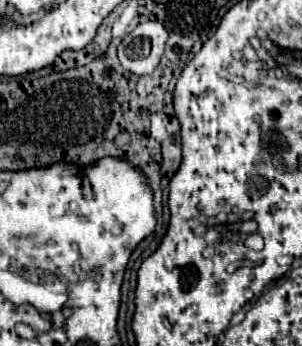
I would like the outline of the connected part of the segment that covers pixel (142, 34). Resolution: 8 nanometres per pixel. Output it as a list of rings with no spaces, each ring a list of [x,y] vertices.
[[[142,22],[118,44],[118,60],[132,74],[152,74],[158,66],[168,32],[160,22]]]

